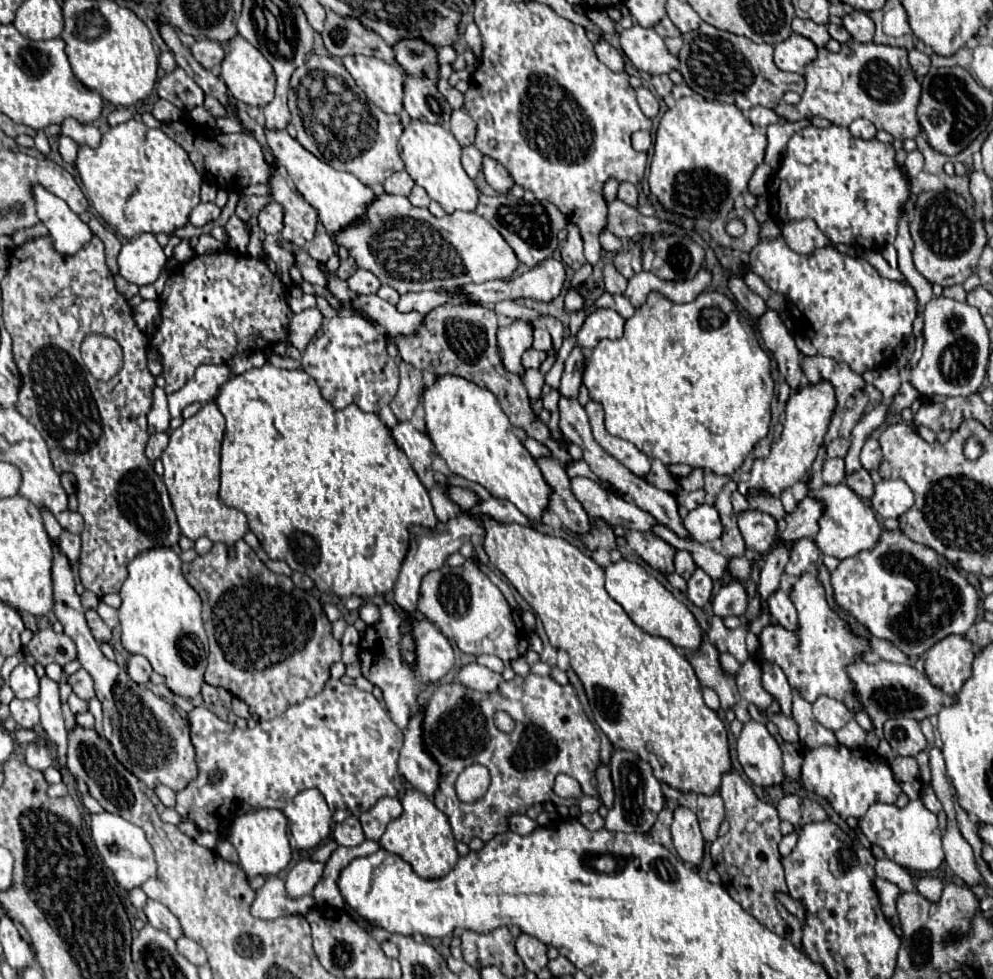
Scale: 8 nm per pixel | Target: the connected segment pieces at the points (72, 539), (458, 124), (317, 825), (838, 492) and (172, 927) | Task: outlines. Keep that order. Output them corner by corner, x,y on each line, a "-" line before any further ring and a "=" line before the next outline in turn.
63,531
61,535
61,543
59,543
59,551
69,559
71,567
77,569
79,565
79,555
81,555
81,537
73,535
69,531
=
457,109
451,115
451,133
453,137
459,141
461,147
469,147
475,141
477,135
477,125
473,123
473,119
467,115
467,111
=
317,789
295,795
283,809
289,825
289,841
293,849
311,851
319,847
331,833
331,811
=
839,483
835,487
831,485
823,485
819,491
815,493
821,493
827,507
825,507
825,513
823,517
819,519
819,533
815,537
815,543
817,547
825,553
825,555
831,555
831,557
837,557
837,559
845,559
845,557
853,557
861,551
871,551
879,539
881,539
881,525
879,521
875,519
871,507
867,507
851,489
847,483
=
149,899
147,905
145,905
145,909
143,909
143,913
147,915
147,921
149,921
151,927
165,931
173,939
179,939
183,935
177,917
163,903
157,903
157,901
151,901

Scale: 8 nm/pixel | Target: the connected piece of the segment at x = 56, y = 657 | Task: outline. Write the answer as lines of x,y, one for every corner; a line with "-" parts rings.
53,629
37,631
33,639
27,643
27,651
41,665
59,663
63,667
77,657
75,643
65,633
55,633

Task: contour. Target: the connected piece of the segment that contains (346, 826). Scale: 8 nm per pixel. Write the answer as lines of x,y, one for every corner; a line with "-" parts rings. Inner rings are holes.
347,817
343,823
337,823
333,829
333,837
339,845
345,847
355,847
365,841
365,835
361,831
361,821
357,817

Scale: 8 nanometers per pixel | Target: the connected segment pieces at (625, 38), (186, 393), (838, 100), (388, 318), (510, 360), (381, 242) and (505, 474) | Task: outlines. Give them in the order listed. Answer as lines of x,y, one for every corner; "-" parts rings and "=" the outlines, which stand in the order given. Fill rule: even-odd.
635,23
631,29
623,29
619,37
621,49
639,71
661,75
679,67
679,59
667,51
663,37
653,29
645,29
=
201,365
201,367
197,367
193,379
189,379
189,383
181,391
167,395
171,415
181,417
183,407
187,407
189,403
211,401
219,393
221,385
227,383
231,377
233,377
233,371
227,365
=
849,39
847,43
843,43
839,53
831,53
831,51
827,51
825,47
821,47
821,49
819,49
819,57
817,57
815,61
811,61
811,63
805,67
805,81
807,81
807,87
805,87
805,93
801,95
801,101
799,101
797,105
785,105
785,101
781,101
781,103
775,107
775,113
781,115
781,117
787,117
789,121
811,119
811,115
815,115
815,117
829,119
831,123
835,123
835,125
839,125
839,127
849,127
855,119
865,117
865,119
869,119
877,129
885,129
885,131
891,133
895,139
901,139
901,141
905,141
905,139
915,139
915,135
921,131
921,123
917,123
917,103
919,103
919,99
921,99
921,83
917,81
913,69
909,67
907,55
909,55
909,53
907,53
905,47
891,47
891,45
877,45
877,43
859,43
859,41
855,41
855,39
=
361,295
357,297
355,305
363,309
373,321
377,321
391,337
417,335
417,327
421,327
421,319
425,319
425,313
401,313
395,305
379,299
377,295
=
517,321
517,323
509,325
509,327
499,327
497,341
499,341
499,351
501,351
501,361
507,367
507,371
513,371
515,375
523,377
525,367
521,363
521,355
533,343
531,323
=
381,193
367,211
365,221
349,225
335,237
337,245
347,247
349,255
357,261
361,269
371,271
381,283
393,287
397,293
409,291
433,291
433,289
451,289
467,283
483,283
489,279
509,279
519,267
519,259
501,233
477,213
455,211
441,219
433,217
429,209
413,207
407,197
395,197
=
441,375
433,385
425,387
421,405
425,409
427,435
453,475
483,485
493,497
511,501
531,521
541,519
541,511
547,509
549,487
489,389
477,387
459,375

